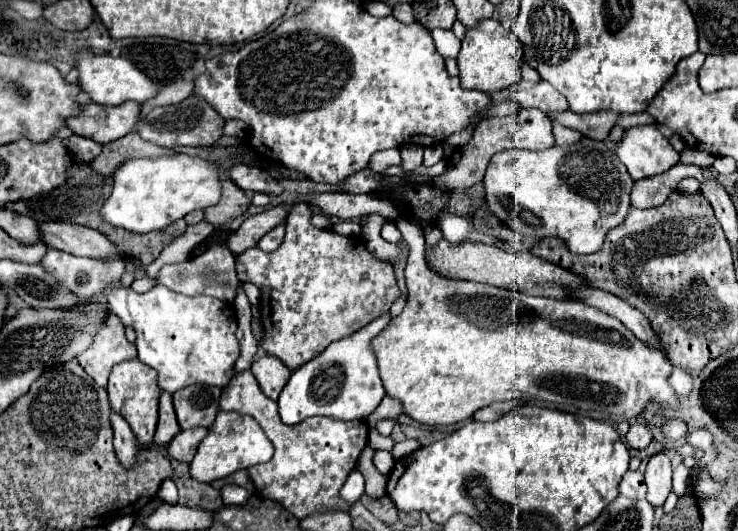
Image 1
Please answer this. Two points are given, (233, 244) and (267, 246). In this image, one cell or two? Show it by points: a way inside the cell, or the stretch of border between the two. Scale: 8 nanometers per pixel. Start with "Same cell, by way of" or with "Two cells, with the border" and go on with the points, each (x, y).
Two cells, with the border (257, 247), (257, 243), (258, 240), (260, 240), (260, 238), (263, 238), (268, 232), (271, 232), (274, 228), (276, 228), (276, 226), (285, 223)

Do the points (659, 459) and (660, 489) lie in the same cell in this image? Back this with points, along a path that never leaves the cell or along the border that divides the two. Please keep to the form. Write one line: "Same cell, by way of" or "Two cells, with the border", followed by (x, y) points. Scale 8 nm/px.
Same cell, by way of (651, 474)

